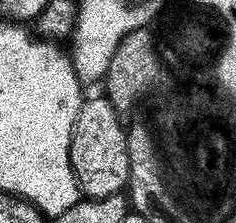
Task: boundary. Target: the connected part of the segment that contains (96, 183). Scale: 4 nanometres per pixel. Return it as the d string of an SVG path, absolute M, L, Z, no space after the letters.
M103 95L88 96L79 109L71 136L71 166L75 172L75 178L79 180L79 192L84 198L108 197L114 193L123 193L128 188L130 167L129 147L126 146L126 139L127 130L124 120L113 107L113 103Z

